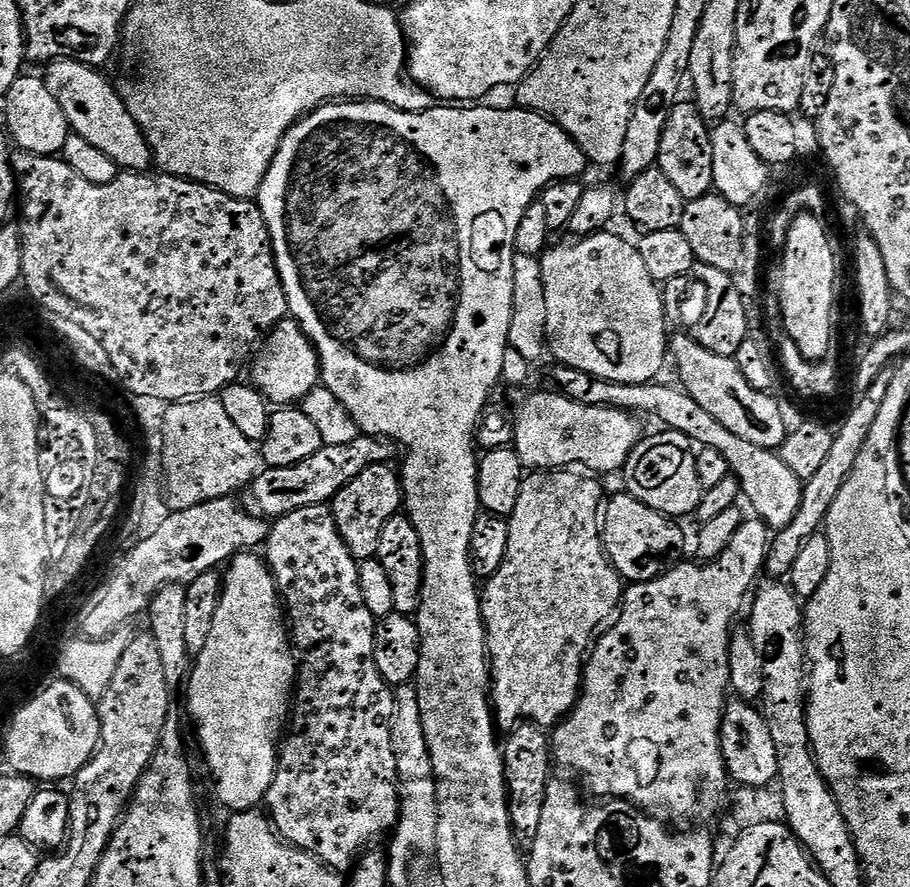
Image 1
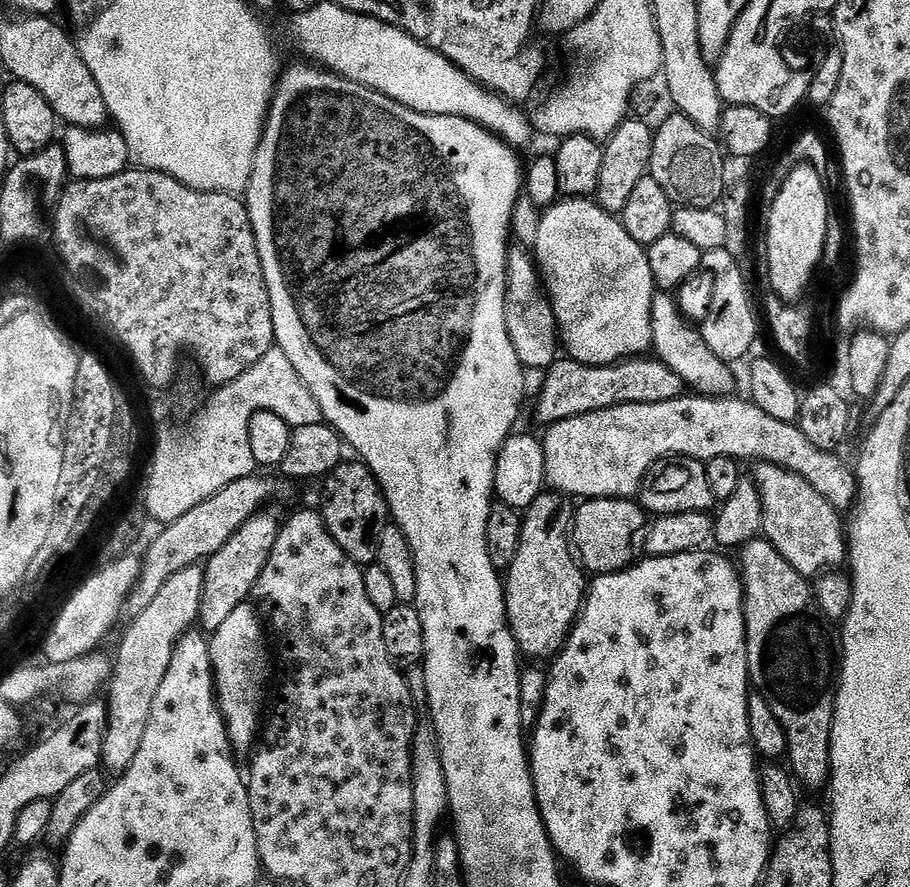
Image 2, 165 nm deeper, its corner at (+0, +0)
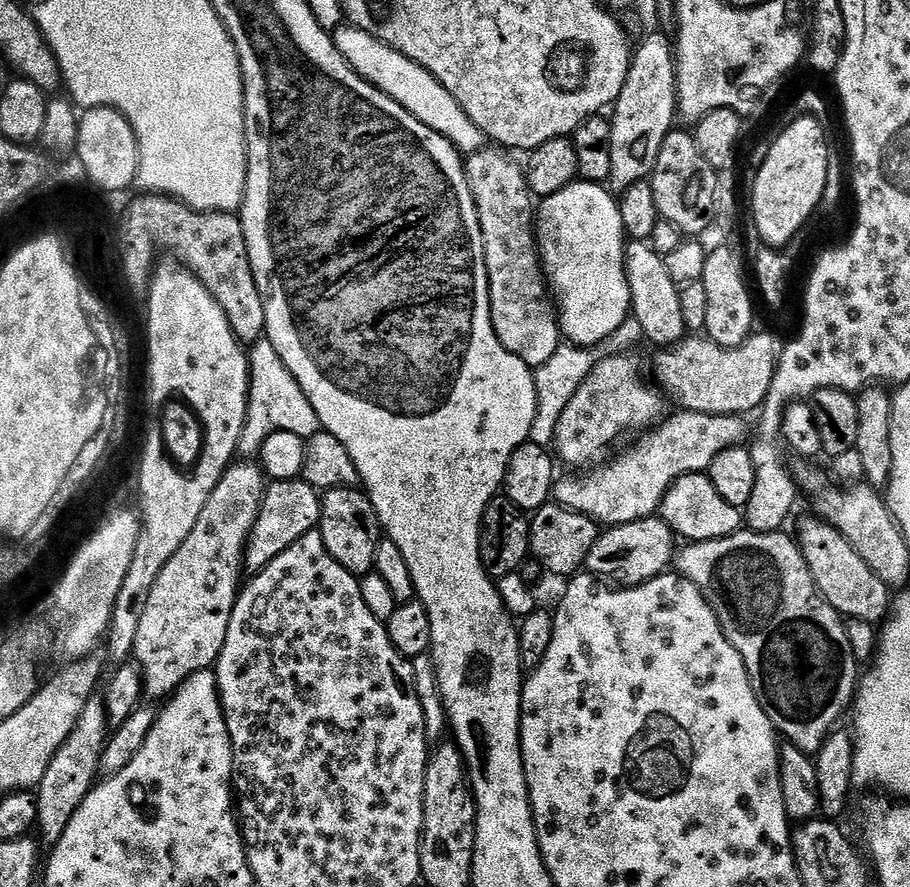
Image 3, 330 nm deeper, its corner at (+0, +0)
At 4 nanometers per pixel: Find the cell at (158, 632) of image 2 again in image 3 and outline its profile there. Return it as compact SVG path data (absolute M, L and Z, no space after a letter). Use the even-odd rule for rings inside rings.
M233 462L228 465L218 486L210 498L206 498L206 506L202 506L202 514L198 514L198 522L194 530L190 530L190 538L178 546L174 558L170 558L162 574L158 574L158 582L154 582L142 610L142 622L138 622L138 636L134 638L132 654L135 663L142 669L145 693L156 700L163 701L169 689L180 685L186 677L205 671L220 657L226 642L226 630L230 630L230 618L242 587L240 572L242 573L244 551L248 548L248 539L260 513L266 487L264 470L259 463L244 463L248 464ZM168 660L173 660L177 665L172 664L167 668Z

